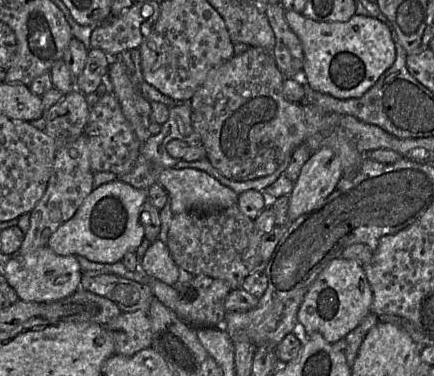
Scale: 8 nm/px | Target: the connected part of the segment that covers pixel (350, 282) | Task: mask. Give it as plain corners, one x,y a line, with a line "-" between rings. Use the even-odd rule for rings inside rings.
342,257
333,259
311,284
298,310
298,321
307,332
320,333
333,344
343,339
371,313
373,293
363,264

